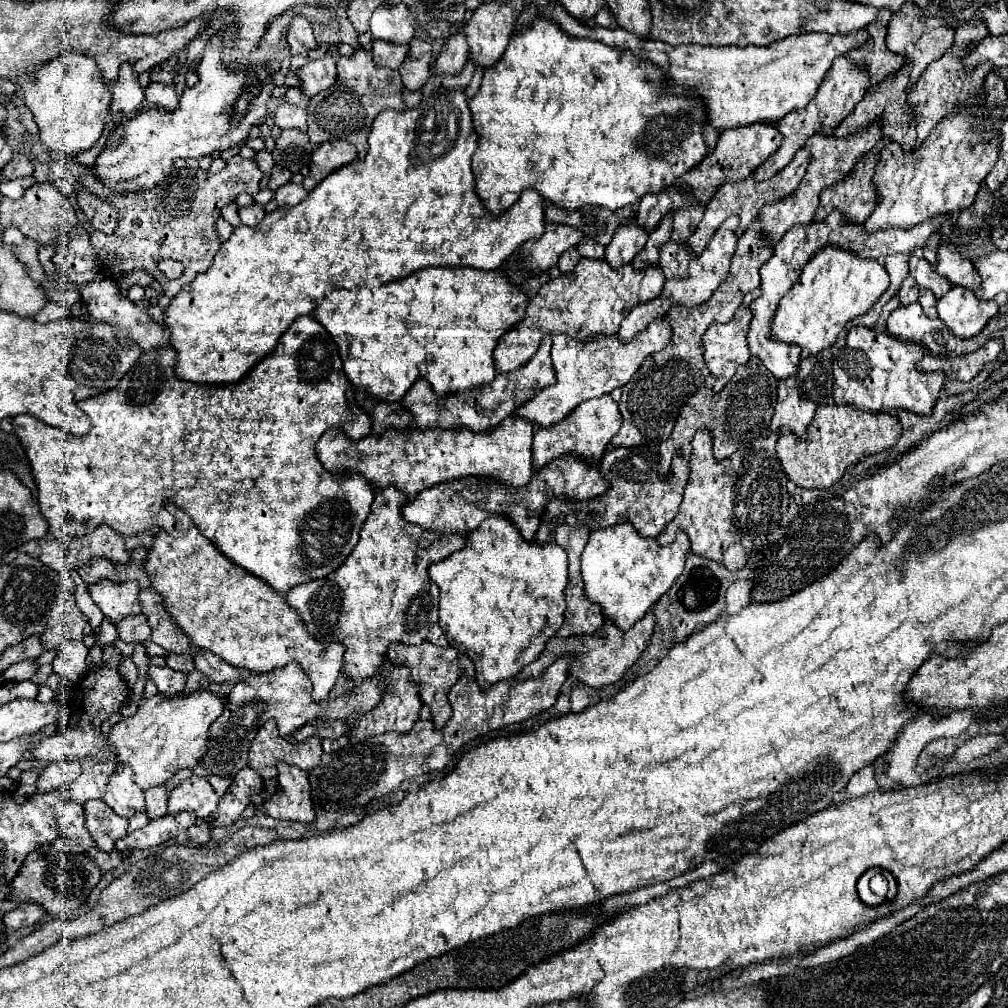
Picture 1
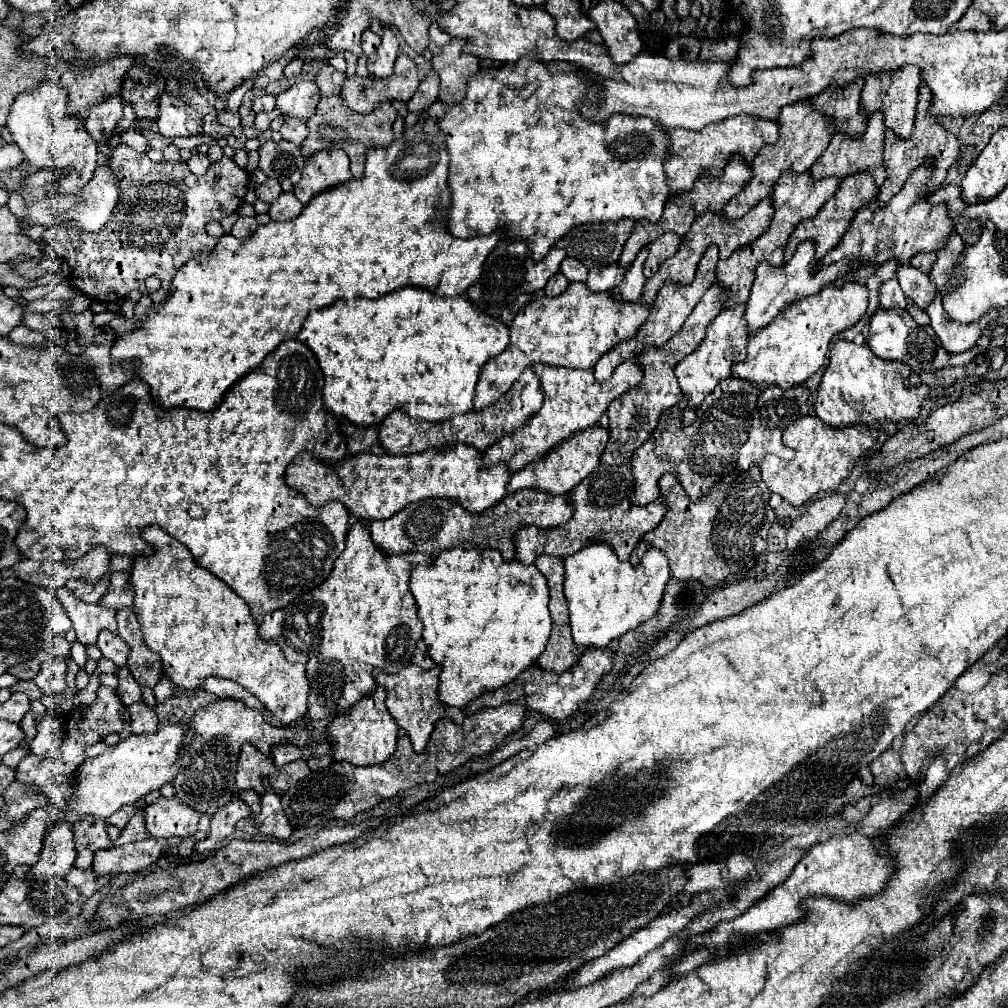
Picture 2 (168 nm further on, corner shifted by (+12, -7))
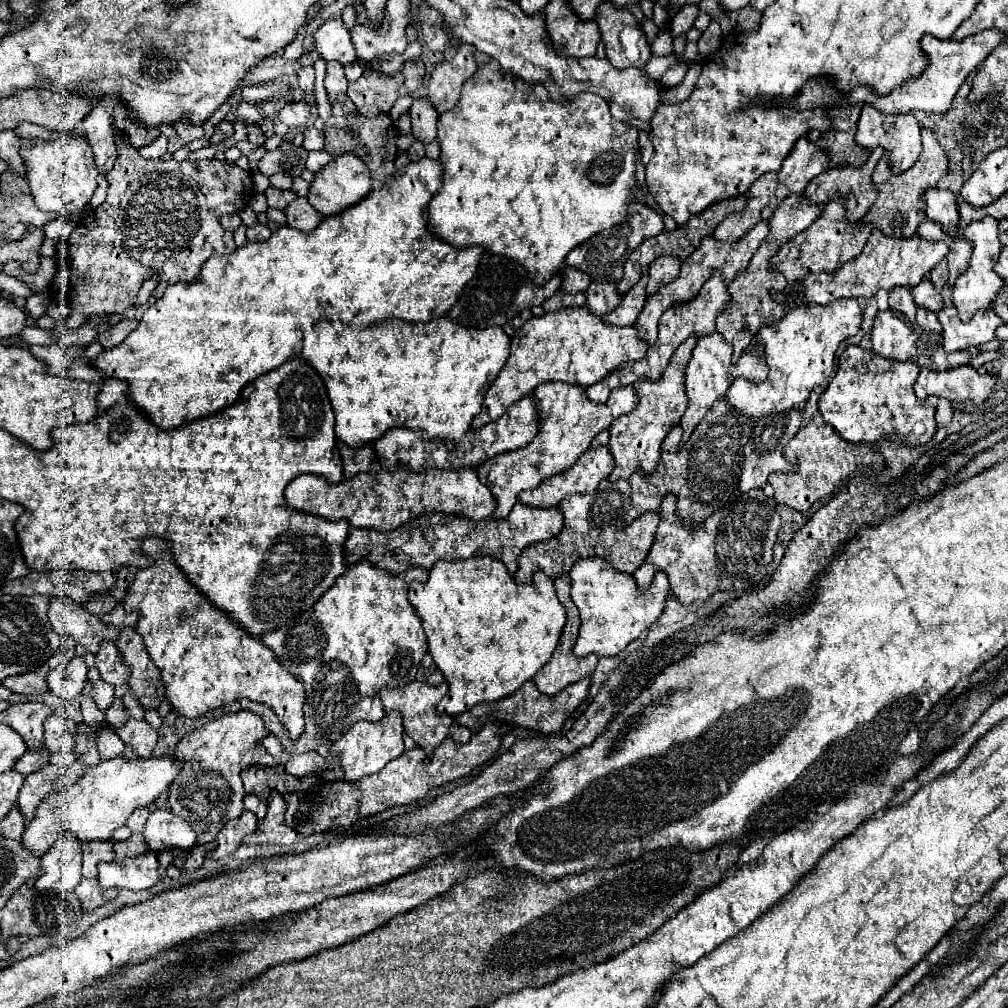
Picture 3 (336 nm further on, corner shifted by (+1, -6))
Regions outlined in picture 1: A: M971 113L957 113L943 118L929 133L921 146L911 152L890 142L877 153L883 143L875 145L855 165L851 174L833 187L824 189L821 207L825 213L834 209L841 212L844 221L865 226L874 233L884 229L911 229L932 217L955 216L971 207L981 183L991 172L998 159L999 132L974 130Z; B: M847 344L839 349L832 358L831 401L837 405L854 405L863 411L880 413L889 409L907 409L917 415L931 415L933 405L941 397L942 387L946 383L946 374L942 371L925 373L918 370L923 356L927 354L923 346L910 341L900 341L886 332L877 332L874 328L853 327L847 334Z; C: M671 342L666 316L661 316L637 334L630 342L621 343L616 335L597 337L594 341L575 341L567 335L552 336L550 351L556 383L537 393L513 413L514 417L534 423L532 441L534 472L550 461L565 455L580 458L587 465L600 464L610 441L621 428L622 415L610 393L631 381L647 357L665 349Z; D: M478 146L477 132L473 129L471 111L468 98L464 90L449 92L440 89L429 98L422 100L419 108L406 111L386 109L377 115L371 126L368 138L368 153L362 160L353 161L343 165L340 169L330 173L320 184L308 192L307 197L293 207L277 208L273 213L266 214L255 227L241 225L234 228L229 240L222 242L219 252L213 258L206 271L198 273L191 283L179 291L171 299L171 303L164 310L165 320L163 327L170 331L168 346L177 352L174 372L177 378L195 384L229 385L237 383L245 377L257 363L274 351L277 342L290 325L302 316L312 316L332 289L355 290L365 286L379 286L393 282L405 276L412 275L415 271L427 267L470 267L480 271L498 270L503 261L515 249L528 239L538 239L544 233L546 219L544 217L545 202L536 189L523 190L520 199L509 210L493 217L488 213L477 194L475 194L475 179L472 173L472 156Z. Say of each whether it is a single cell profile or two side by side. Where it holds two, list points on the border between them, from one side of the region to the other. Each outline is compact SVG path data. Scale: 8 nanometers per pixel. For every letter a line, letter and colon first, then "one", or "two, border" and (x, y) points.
A: two, border (878, 161), (872, 176), (872, 185), (876, 192), (876, 203), (863, 223)
B: one
C: two, border (609, 394), (584, 400), (557, 423), (548, 427), (535, 428)
D: one

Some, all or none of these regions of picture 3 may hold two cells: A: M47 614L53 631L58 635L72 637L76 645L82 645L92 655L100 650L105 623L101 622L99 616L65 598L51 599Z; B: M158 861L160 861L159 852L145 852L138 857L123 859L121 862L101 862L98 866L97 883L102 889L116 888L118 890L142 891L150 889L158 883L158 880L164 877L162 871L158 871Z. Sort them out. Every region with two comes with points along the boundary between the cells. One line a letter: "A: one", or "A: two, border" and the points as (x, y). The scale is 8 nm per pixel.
A: one
B: one

